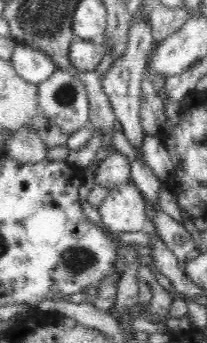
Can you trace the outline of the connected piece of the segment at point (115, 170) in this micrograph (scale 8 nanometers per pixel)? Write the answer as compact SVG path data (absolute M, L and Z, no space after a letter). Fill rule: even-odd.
M116 150L98 164L94 182L112 190L122 183L127 183L130 178L131 164L128 157Z

